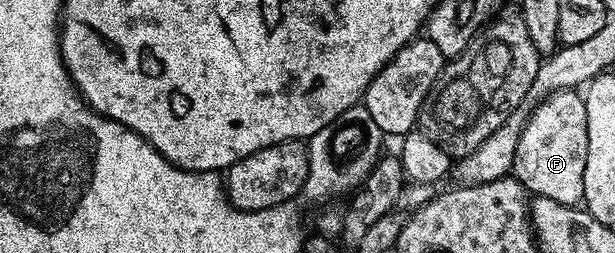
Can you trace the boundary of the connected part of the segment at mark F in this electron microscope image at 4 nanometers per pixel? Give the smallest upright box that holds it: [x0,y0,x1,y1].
[511,90,587,206]

